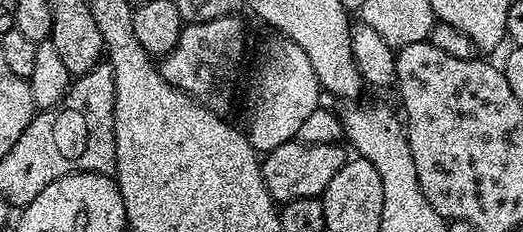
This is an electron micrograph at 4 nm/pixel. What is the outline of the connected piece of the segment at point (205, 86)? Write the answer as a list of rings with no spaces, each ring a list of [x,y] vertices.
[[[237,16],[190,22],[182,29],[179,44],[160,63],[159,69],[170,82],[208,110],[224,115],[233,106],[237,94],[237,77],[245,62],[245,26]]]

